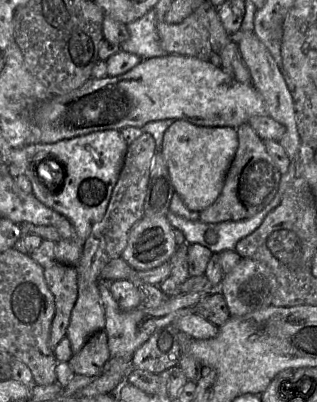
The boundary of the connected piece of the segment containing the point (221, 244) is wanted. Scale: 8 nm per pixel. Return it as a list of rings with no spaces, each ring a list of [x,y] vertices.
[[[292,161],[287,172],[281,175],[279,188],[272,201],[255,216],[241,221],[225,221],[221,223],[204,223],[200,220],[191,221],[173,214],[167,214],[170,224],[180,230],[187,244],[197,243],[208,247],[213,253],[234,250],[236,244],[254,232],[265,217],[275,209],[289,184],[296,178],[296,163]]]

